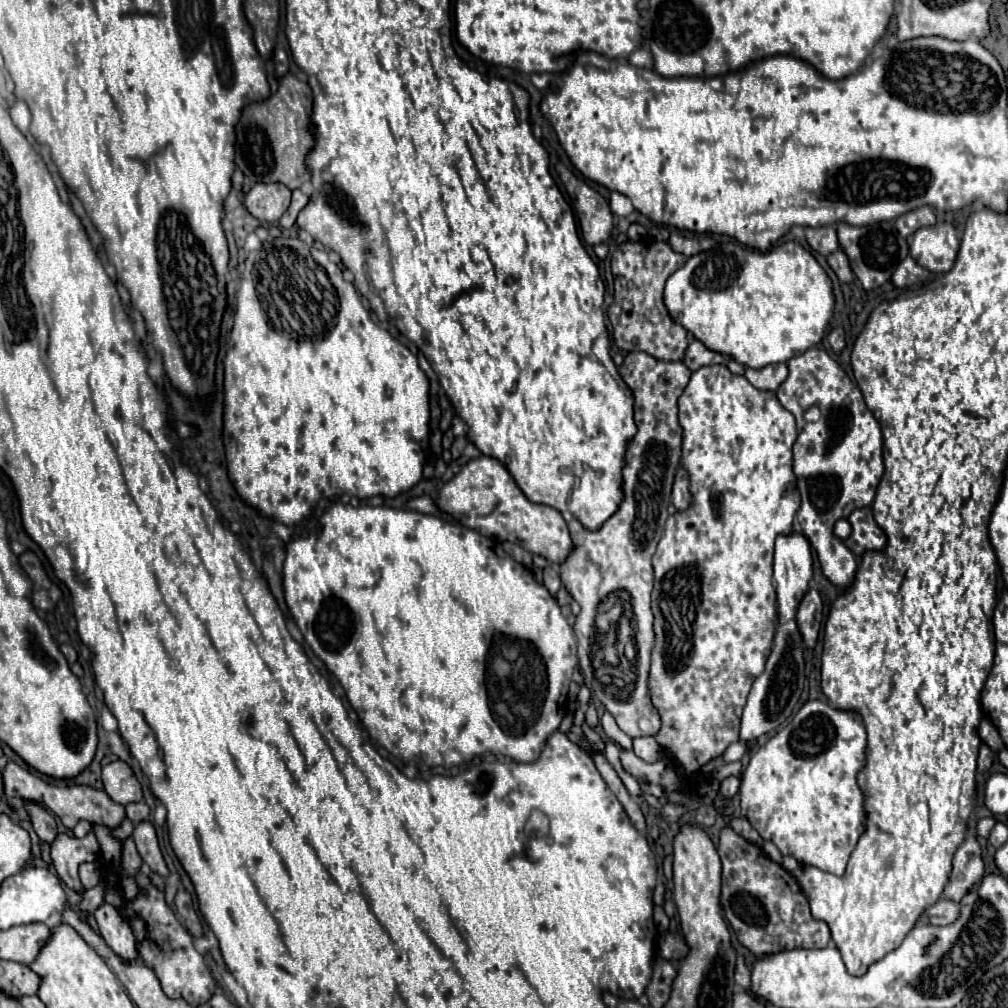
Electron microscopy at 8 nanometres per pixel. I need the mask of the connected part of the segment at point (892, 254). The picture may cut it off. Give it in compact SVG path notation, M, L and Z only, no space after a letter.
M839 222L837 236L839 236L839 246L847 254L849 266L855 278L861 282L863 290L875 290L885 282L889 282L899 262L903 262L903 258L909 254L907 240L897 232L893 222L879 222L867 226L851 226L847 222Z

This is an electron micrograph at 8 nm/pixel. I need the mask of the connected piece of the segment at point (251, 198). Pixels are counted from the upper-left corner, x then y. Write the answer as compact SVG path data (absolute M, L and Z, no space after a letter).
M255 184L245 196L245 208L267 224L277 224L291 204L291 190L283 184Z

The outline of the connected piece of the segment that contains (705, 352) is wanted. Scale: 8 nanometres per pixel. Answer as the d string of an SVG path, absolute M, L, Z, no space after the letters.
M693 340L693 342L689 344L683 362L687 364L687 368L689 368L691 372L693 372L693 370L699 370L699 368L703 368L703 366L727 364L727 360L725 360L721 354L717 354L717 352L709 350L709 348L705 348L699 340Z

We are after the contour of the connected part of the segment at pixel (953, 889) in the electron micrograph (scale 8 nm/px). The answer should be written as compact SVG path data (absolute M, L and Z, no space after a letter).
M967 832L965 842L957 848L953 858L951 882L945 888L945 898L961 900L975 884L985 876L985 864L981 858L981 846L973 832Z

